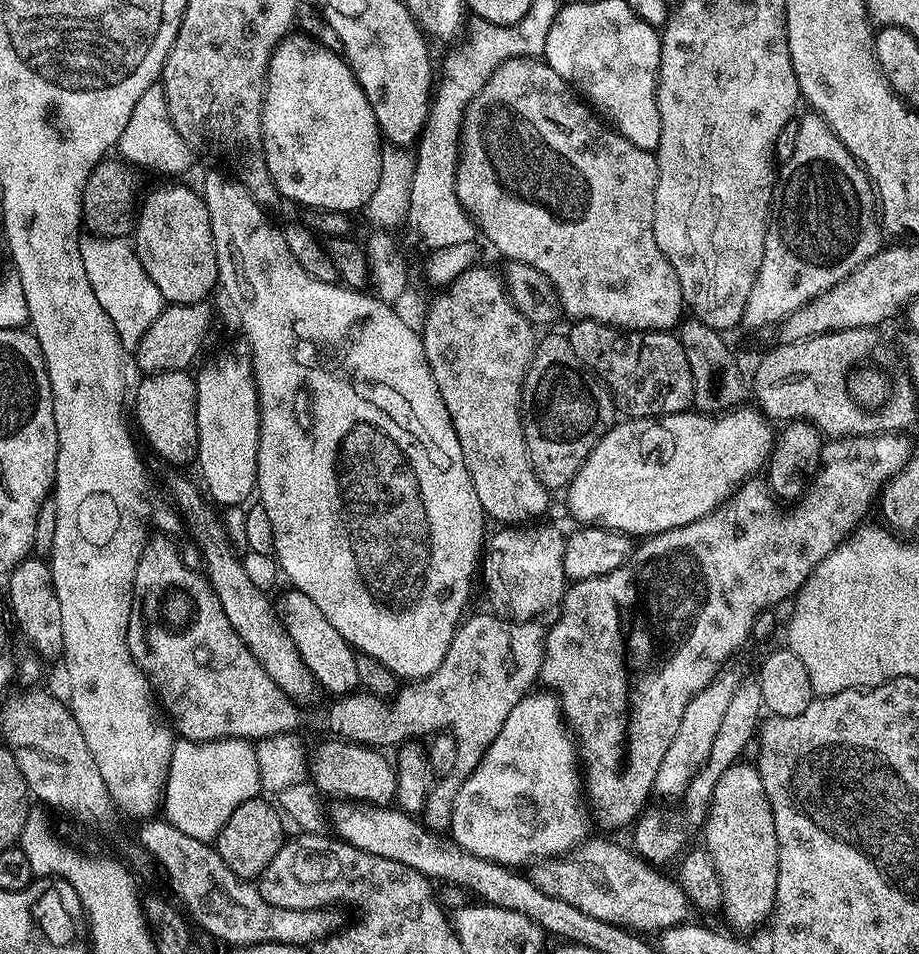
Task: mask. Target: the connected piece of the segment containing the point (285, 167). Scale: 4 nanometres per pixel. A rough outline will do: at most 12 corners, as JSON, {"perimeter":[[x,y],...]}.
{"perimeter":[[284,36],[260,111],[285,201],[352,214],[382,147],[343,55]]}

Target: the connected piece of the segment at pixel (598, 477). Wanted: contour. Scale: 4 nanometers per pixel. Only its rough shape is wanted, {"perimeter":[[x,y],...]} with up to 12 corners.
{"perimeter":[[755,407],[613,424],[573,518],[647,538],[768,463]]}

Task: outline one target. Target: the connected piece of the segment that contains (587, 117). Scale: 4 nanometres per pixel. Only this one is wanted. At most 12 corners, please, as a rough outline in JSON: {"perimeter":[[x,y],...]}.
{"perimeter":[[543,59],[464,108],[456,197],[573,321],[681,323],[655,151]]}

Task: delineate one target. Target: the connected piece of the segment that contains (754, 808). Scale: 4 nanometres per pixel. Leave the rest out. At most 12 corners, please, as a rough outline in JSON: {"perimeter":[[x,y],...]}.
{"perimeter":[[755,763],[718,778],[703,847],[733,933],[776,906],[778,834]]}

